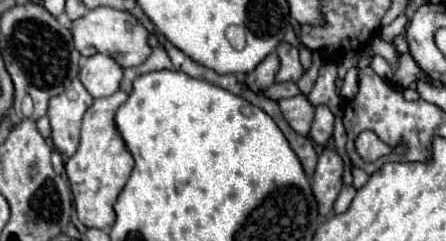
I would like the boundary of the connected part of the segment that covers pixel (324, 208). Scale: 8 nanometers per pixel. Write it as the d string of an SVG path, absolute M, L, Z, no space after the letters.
M325 147L325 151L319 155L315 177L311 183L313 195L319 203L319 215L329 215L333 211L333 203L343 185L341 173L343 173L341 157L337 155L335 149Z

